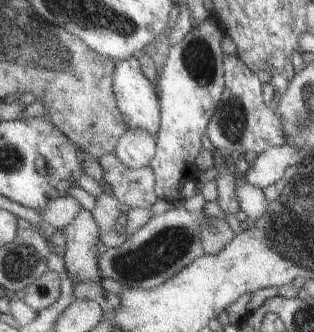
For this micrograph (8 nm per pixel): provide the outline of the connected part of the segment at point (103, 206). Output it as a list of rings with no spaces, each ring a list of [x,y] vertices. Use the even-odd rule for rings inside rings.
[[[102,193],[96,196],[96,204],[91,210],[92,218],[99,228],[100,241],[102,241],[107,248],[118,246],[126,239],[126,236],[116,232],[116,222],[120,218],[122,211],[120,210],[121,203],[113,195]]]

